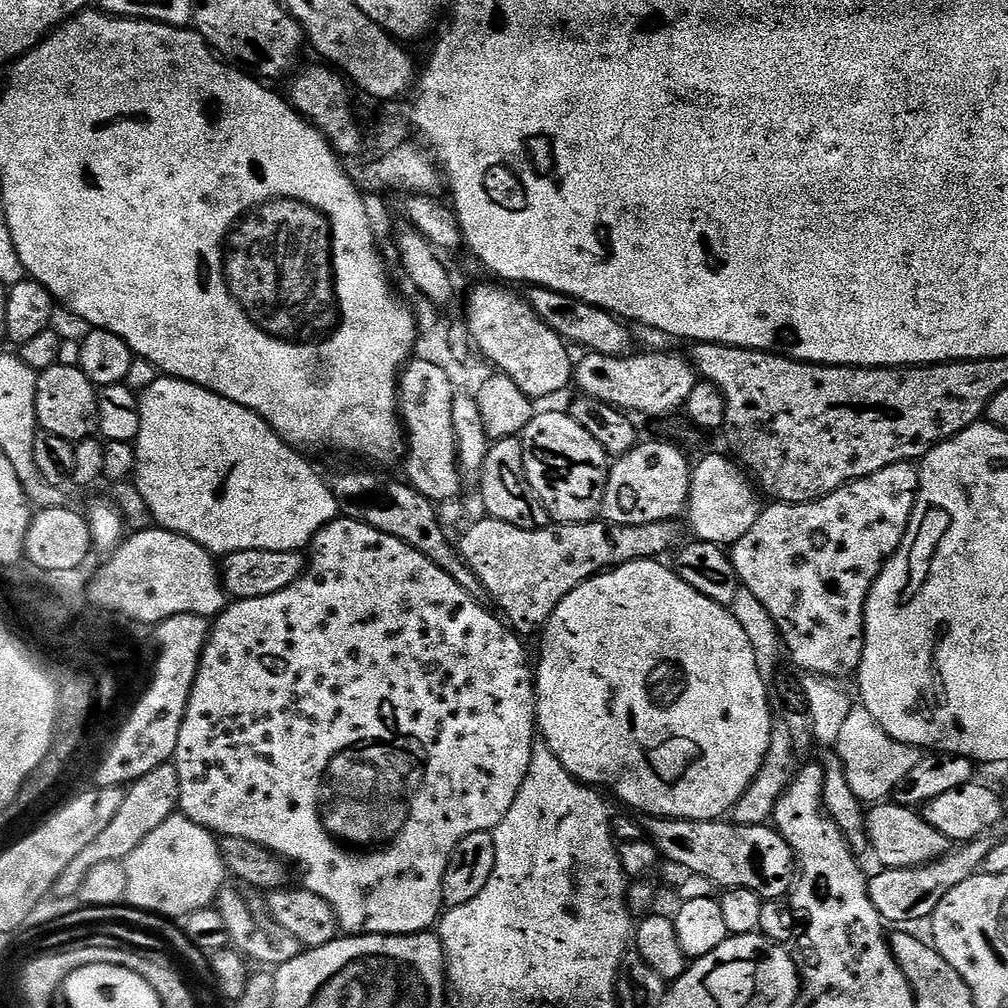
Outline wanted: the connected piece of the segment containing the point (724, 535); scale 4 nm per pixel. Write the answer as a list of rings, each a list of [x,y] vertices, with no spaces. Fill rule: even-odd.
[[[708,454],[692,468],[688,515],[695,537],[701,543],[735,544],[754,526],[762,511],[749,475],[731,457],[725,456]]]

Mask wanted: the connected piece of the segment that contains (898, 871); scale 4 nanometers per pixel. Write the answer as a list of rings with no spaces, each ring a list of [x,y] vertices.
[[[995,835],[980,836],[977,840],[961,843],[957,847],[960,848],[957,852],[956,849],[949,851],[948,855],[929,864],[923,864],[917,868],[886,868],[877,871],[877,876],[869,875],[868,897],[870,902],[874,902],[874,910],[878,910],[878,914],[889,925],[896,924],[892,926],[902,926],[906,922],[914,922],[918,918],[932,917],[934,910],[938,910],[938,902],[942,902],[942,898],[946,898],[946,894],[950,894],[950,890],[954,890],[954,886],[966,882],[966,878],[977,875],[983,869],[984,859],[997,843]]]

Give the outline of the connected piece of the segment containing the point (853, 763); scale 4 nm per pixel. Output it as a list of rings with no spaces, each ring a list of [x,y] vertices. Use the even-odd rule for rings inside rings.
[[[862,704],[851,707],[834,752],[840,757],[850,790],[854,790],[854,794],[862,802],[887,801],[922,759],[921,749],[915,748],[913,744],[899,744],[878,726],[877,719]]]

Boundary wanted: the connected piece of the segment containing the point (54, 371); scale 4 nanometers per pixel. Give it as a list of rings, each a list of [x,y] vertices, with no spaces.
[[[61,362],[37,375],[36,423],[43,431],[73,442],[91,440],[99,433],[98,389],[75,363]]]

